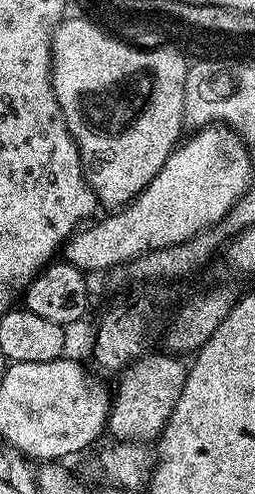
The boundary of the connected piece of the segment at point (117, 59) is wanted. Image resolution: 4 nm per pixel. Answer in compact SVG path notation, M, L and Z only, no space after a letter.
M78 16L67 17L58 23L52 34L52 81L54 83L54 95L60 104L60 112L64 112L64 120L68 124L68 132L72 132L76 148L82 157L82 171L86 173L88 184L92 192L96 192L99 203L106 208L121 208L133 202L135 196L147 186L164 168L168 156L174 147L179 145L183 137L186 113L184 112L184 84L186 83L186 72L188 69L188 58L181 50L137 50L118 38L107 34L105 29L93 30L91 26L83 25Z

